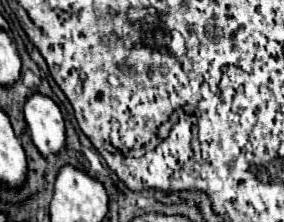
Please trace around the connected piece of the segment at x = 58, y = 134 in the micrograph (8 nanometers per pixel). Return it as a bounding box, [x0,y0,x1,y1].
[24,94,64,156]

